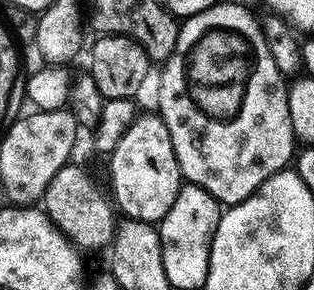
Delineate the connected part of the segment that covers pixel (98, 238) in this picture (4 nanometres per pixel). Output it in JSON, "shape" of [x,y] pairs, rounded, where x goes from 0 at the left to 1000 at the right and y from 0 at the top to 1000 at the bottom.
{"shape":[[[226,552],[210,572],[191,579],[162,617],[153,645],[131,686],[134,721],[162,748],[162,769],[182,783],[197,807],[239,845],[242,862],[274,869],[274,862],[338,866],[366,828],[366,797],[373,790],[369,714],[347,679],[344,659],[315,645],[315,628],[264,572],[248,572],[245,555]]]}

